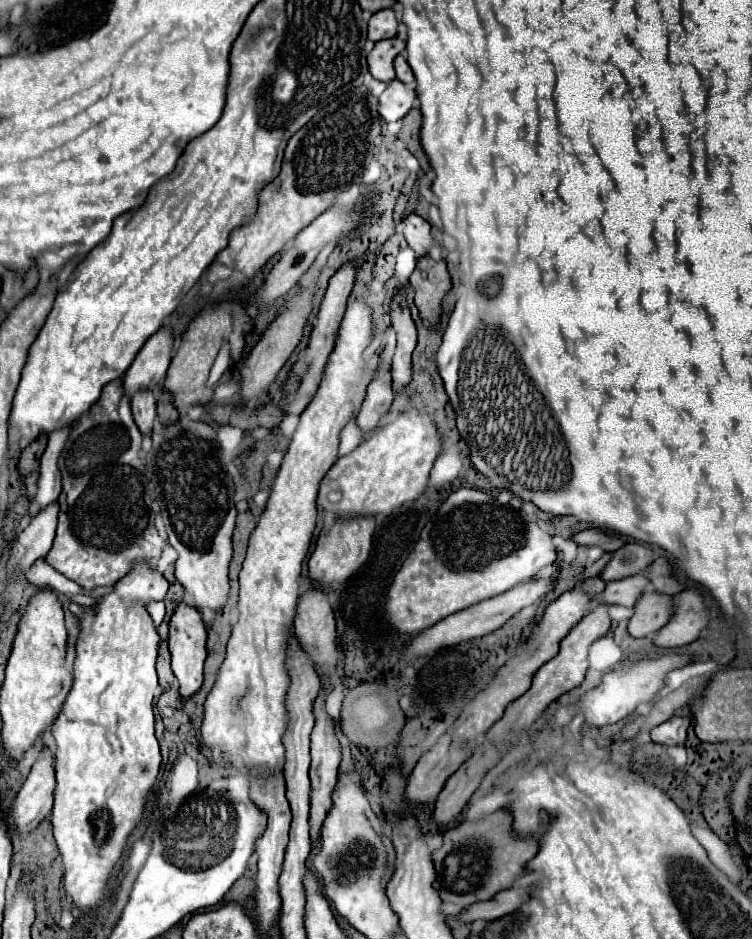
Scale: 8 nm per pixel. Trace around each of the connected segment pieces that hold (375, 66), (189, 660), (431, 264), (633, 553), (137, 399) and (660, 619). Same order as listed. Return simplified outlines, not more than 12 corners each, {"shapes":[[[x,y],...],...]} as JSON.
{"shapes":[[[384,39],[368,55],[370,75],[392,81],[394,57],[404,51],[404,41]],[[180,603],[170,619],[172,671],[180,697],[202,685],[206,629]],[[418,259],[410,285],[420,317],[438,323],[450,289],[444,261]],[[628,543],[584,571],[584,579],[616,581],[642,573],[652,551]],[[154,393],[134,395],[132,415],[140,433],[150,437],[156,419]],[[642,593],[628,621],[632,637],[648,637],[668,623],[672,597]]]}

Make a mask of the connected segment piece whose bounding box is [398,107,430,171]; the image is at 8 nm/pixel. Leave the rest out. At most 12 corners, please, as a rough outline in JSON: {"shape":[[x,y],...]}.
{"shape":[[410,109],[402,119],[398,137],[420,161],[422,171],[430,171],[420,147],[420,109]]}

